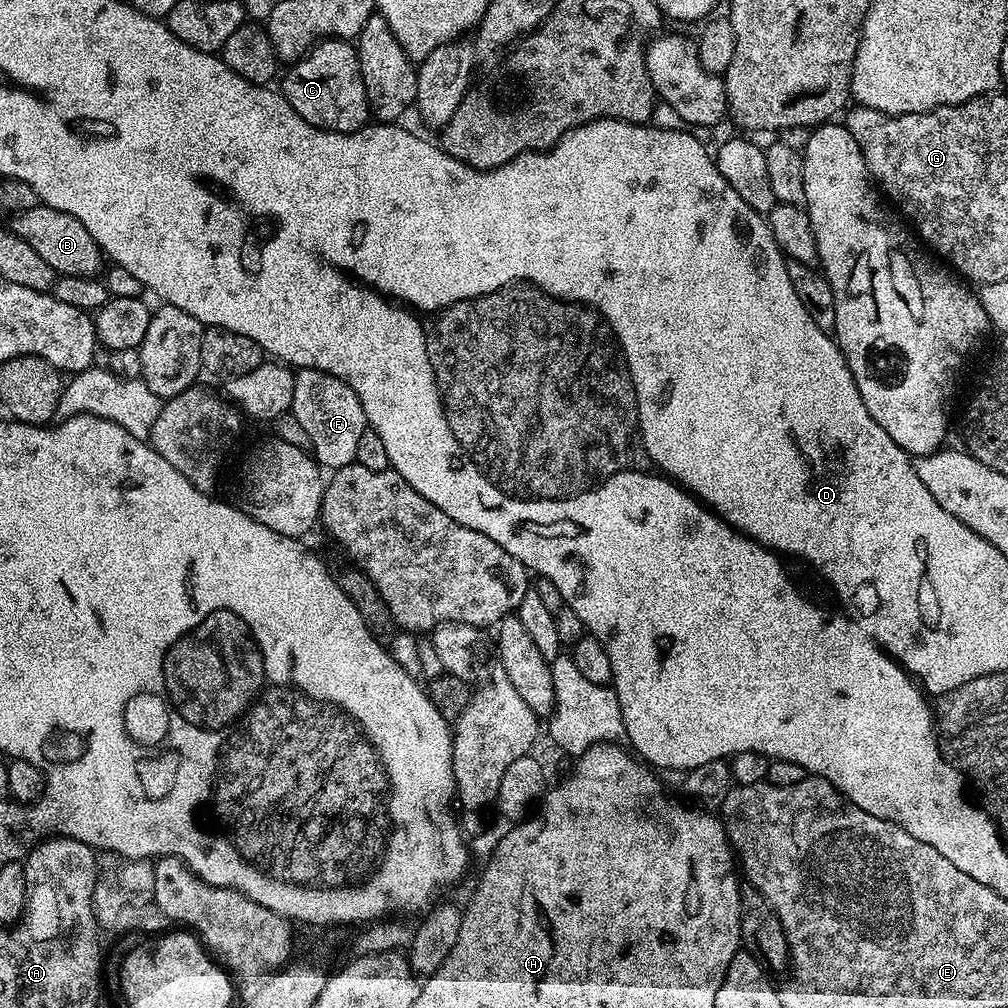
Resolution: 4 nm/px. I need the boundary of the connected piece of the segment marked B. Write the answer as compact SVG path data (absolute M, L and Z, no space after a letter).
M40 202L28 212L19 213L15 220L14 230L17 234L28 240L30 246L34 246L38 254L42 254L42 262L49 264L59 275L95 277L105 267L106 257L100 251L98 242L94 240L90 230L86 230L86 226L78 222L78 218Z

